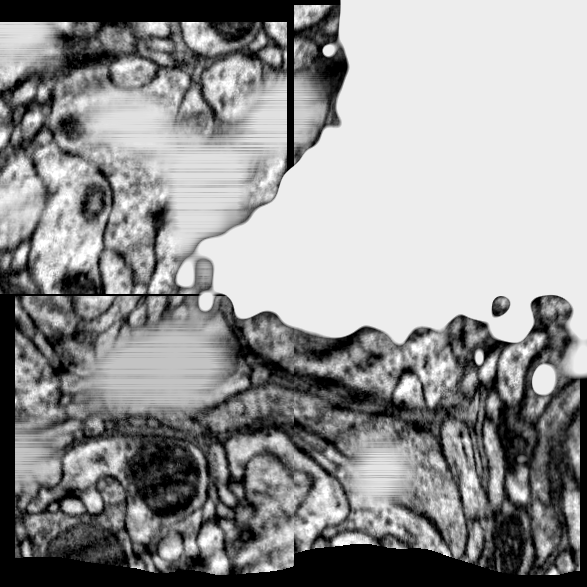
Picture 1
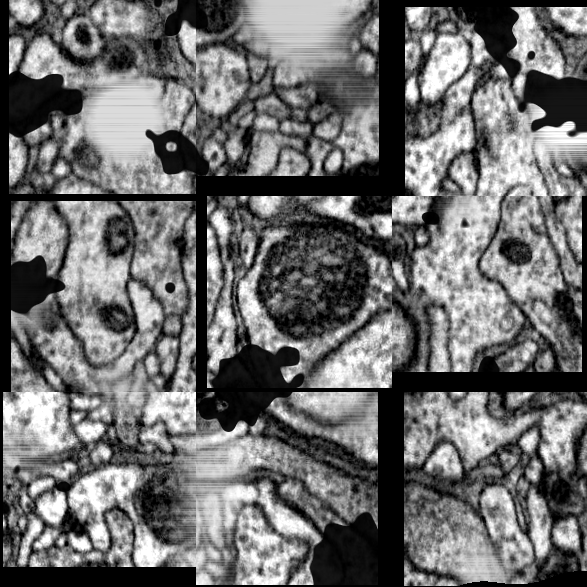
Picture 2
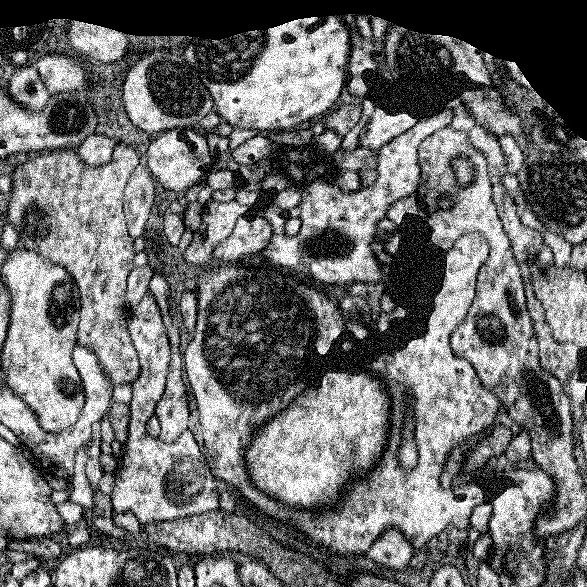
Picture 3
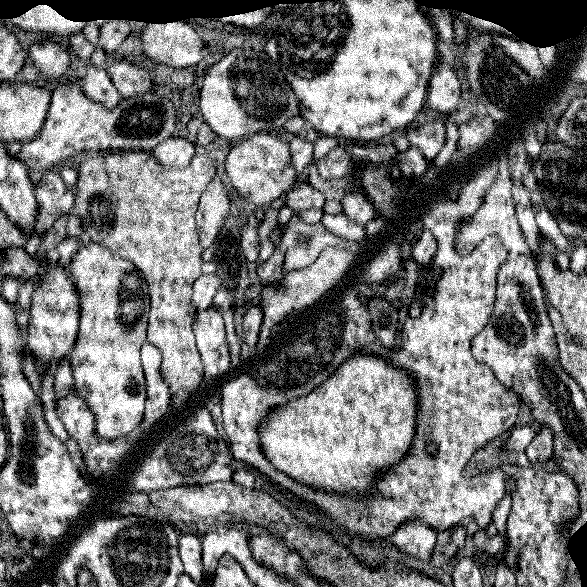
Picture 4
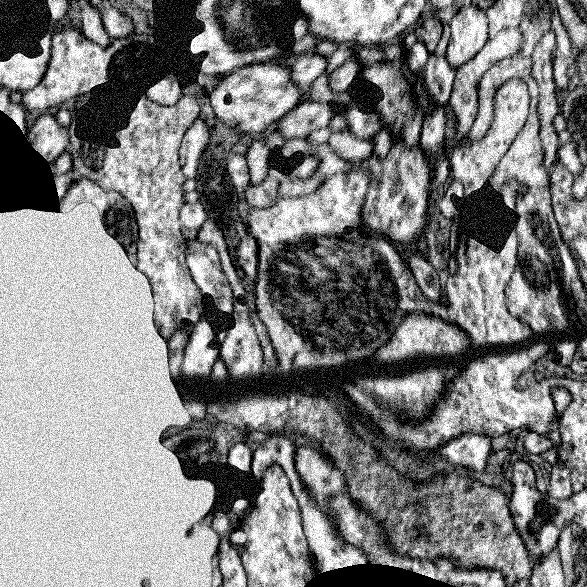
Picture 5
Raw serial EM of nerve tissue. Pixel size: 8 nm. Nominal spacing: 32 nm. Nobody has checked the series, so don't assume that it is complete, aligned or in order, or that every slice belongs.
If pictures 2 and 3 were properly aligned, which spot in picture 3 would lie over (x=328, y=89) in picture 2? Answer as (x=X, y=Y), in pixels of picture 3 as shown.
(x=288, y=166)

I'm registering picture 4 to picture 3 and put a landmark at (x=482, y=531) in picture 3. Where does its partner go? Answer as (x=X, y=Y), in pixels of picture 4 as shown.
(x=502, y=526)

